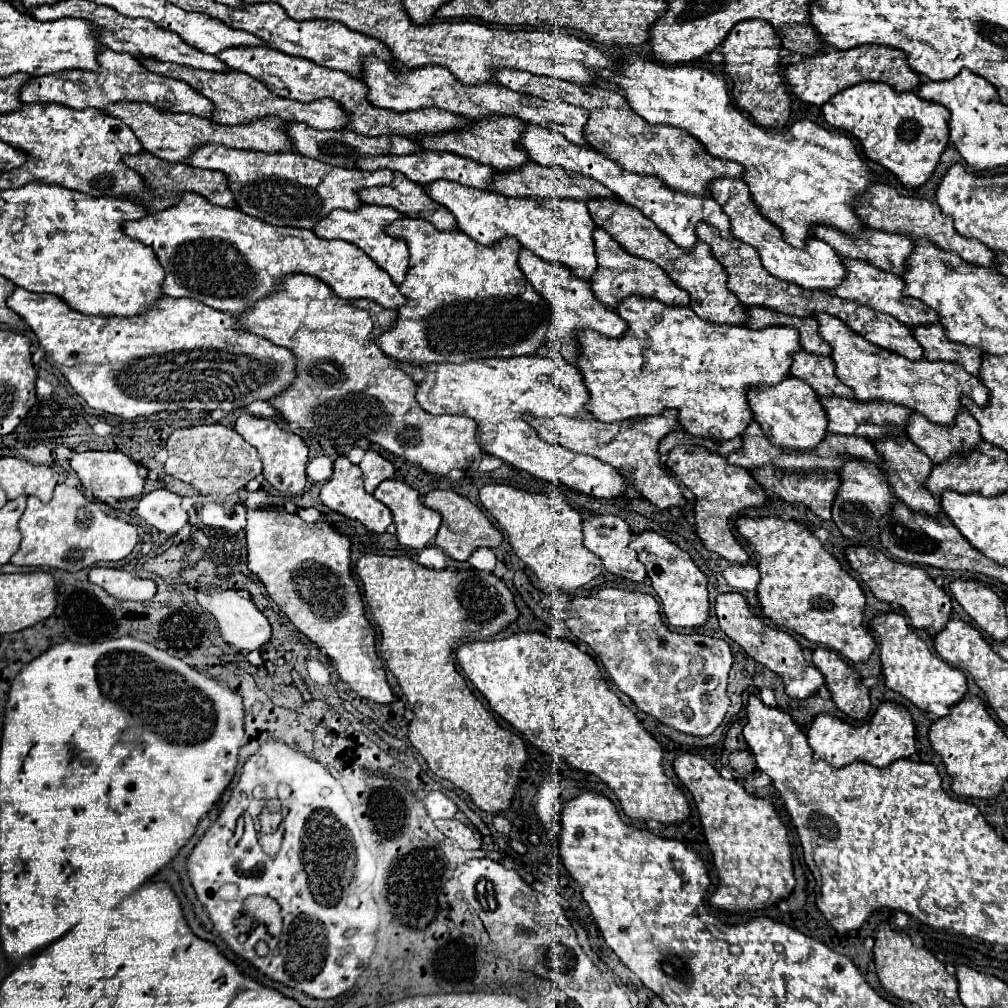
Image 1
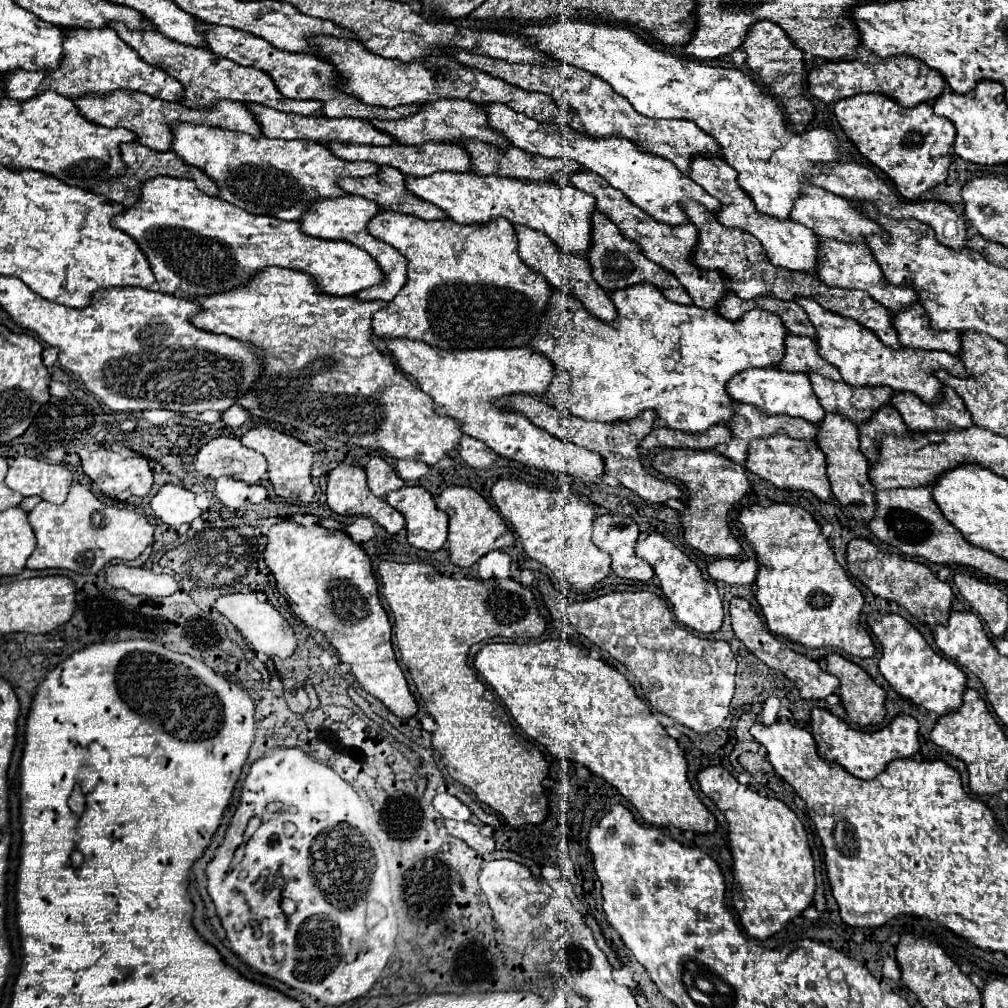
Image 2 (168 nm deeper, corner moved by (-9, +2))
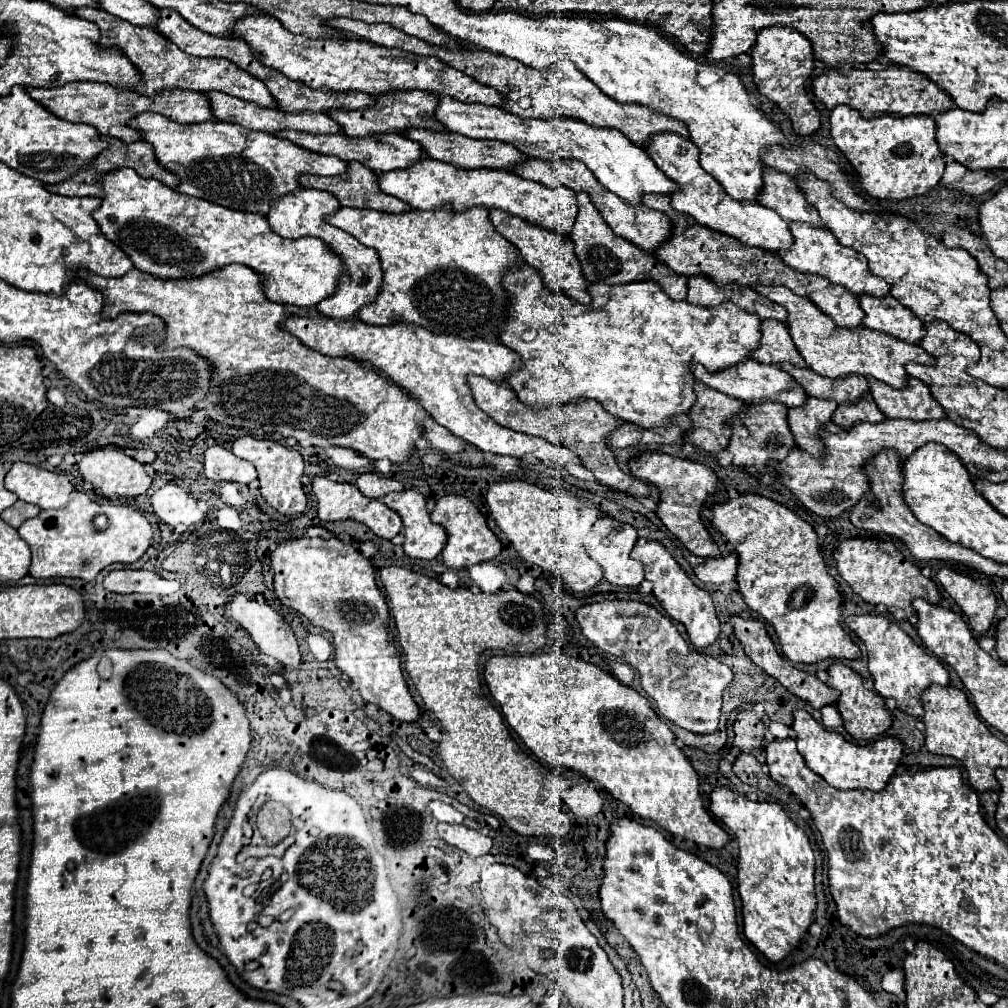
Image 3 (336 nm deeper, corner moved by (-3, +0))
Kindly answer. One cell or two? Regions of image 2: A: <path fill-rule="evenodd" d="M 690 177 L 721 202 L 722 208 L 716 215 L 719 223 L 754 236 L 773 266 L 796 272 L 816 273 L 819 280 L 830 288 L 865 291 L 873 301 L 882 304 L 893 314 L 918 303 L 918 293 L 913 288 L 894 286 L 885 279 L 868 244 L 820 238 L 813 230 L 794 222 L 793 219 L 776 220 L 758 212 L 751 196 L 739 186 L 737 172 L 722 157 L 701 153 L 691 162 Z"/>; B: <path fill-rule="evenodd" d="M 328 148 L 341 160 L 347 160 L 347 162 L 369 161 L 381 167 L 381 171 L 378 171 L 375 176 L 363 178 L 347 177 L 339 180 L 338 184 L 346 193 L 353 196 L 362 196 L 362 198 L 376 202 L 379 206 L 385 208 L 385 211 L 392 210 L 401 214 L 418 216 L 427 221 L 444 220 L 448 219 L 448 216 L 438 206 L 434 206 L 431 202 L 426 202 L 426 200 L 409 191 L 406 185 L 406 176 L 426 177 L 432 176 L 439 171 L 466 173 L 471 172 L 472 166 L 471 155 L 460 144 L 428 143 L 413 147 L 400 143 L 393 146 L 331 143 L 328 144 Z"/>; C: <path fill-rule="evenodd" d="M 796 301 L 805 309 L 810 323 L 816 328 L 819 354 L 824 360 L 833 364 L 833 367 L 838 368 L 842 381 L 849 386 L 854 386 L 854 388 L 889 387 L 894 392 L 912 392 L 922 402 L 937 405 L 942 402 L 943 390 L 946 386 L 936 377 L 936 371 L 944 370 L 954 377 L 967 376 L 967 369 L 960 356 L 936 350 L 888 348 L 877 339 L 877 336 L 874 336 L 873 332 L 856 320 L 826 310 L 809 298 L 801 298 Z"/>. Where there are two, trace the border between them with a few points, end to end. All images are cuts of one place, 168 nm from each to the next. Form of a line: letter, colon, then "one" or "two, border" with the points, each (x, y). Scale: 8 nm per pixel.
A: two, border (820, 238), (817, 256), (816, 273)
B: two, border (381, 167), (392, 166), (406, 175)
C: one

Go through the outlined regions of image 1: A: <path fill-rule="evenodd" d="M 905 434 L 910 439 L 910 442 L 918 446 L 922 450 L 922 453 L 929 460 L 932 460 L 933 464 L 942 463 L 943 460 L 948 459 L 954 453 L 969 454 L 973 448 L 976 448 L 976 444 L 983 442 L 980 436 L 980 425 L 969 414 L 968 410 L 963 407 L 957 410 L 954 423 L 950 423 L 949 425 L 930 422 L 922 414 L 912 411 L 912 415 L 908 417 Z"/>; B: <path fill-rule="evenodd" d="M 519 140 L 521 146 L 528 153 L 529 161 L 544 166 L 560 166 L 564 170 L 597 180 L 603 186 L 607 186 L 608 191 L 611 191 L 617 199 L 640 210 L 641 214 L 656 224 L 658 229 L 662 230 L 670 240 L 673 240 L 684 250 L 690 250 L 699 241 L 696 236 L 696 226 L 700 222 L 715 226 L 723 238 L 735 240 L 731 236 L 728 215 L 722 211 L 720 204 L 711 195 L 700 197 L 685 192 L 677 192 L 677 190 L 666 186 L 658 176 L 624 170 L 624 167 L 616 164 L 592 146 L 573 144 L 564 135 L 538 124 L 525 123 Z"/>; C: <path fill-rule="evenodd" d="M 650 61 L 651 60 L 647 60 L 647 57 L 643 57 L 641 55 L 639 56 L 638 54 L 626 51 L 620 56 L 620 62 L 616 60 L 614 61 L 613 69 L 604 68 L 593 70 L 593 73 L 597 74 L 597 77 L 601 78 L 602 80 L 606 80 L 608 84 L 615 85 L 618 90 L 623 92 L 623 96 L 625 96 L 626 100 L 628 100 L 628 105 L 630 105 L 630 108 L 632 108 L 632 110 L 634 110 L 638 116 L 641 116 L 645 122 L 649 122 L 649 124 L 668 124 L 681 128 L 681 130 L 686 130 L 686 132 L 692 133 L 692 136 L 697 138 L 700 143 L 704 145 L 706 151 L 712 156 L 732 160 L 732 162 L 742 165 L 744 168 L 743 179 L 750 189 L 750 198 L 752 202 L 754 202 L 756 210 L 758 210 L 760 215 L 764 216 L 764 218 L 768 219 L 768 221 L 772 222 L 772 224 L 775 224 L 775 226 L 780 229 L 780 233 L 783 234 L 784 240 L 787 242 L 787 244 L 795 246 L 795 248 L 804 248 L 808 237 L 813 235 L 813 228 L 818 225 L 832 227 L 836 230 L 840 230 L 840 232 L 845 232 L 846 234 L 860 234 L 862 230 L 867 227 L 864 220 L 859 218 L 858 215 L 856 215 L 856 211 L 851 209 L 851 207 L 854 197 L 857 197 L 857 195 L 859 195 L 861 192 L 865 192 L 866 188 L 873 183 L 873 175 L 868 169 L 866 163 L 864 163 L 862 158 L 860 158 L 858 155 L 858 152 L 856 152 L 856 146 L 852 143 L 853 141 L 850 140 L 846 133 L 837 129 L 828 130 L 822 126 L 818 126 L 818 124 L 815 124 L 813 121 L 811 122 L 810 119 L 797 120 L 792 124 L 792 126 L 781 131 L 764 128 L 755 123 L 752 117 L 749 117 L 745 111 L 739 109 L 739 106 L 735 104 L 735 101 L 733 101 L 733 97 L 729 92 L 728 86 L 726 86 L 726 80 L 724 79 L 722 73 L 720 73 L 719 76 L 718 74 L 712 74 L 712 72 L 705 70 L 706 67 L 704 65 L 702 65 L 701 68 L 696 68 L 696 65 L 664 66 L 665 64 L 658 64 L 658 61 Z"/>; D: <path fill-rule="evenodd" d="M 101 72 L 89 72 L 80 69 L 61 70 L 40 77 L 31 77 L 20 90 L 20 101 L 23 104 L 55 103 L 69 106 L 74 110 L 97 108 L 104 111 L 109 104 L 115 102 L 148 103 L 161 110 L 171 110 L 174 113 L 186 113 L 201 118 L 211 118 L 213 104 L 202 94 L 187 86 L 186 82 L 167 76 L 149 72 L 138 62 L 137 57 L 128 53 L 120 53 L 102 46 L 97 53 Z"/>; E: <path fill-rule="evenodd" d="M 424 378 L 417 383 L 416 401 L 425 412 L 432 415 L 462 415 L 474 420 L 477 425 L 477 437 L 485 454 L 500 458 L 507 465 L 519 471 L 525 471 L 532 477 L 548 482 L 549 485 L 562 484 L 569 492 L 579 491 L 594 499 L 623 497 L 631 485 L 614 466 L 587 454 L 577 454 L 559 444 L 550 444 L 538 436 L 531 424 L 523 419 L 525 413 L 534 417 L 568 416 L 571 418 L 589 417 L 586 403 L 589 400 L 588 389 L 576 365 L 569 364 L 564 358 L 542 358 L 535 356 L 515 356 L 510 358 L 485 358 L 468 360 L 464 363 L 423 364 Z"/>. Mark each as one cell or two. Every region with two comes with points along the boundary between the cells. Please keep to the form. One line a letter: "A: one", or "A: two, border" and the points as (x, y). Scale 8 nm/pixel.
A: one
B: one
C: one
D: one
E: one

